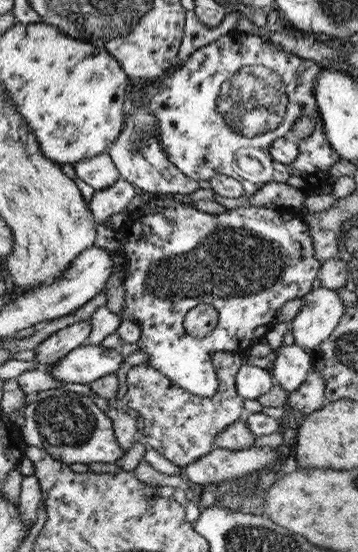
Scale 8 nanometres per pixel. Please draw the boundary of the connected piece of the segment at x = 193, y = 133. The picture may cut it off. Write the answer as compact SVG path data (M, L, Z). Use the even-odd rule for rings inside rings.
M233 30L197 48L181 66L169 70L169 76L157 85L155 94L148 101L147 110L157 118L159 144L167 152L168 160L195 182L223 175L240 184L242 196L253 196L269 181L285 183L306 193L313 192L328 183L329 169L340 159L323 133L323 123L313 97L313 82L319 70L321 66L314 61L273 49L263 37ZM297 117L309 117L313 130L307 138L297 140L295 161L277 163L269 157L271 142L279 137L291 138L291 125Z

